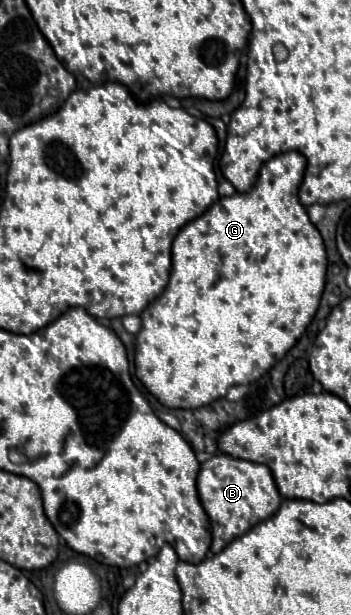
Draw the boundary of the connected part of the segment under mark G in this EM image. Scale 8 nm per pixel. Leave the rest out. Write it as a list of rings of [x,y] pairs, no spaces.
[[[284,152],[268,160],[258,176],[256,186],[248,194],[234,194],[234,196],[224,196],[216,204],[212,204],[202,216],[196,220],[188,222],[178,236],[174,238],[172,244],[172,266],[170,272],[170,282],[164,290],[164,294],[154,300],[142,314],[142,330],[138,332],[138,348],[136,348],[136,376],[142,380],[142,384],[168,408],[200,408],[204,404],[210,404],[222,396],[226,396],[228,388],[234,384],[250,384],[258,380],[262,374],[266,374],[276,360],[280,360],[302,336],[310,320],[314,318],[318,304],[324,292],[324,282],[326,282],[326,250],[322,236],[318,228],[310,222],[306,208],[298,200],[298,186],[302,182],[306,170],[306,158],[300,152]]]

